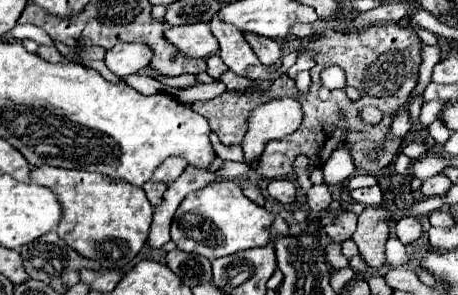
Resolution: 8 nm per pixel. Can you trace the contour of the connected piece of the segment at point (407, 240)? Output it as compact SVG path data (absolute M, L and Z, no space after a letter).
M403 217L397 221L397 239L403 245L411 245L419 239L421 235L421 225L415 217Z

